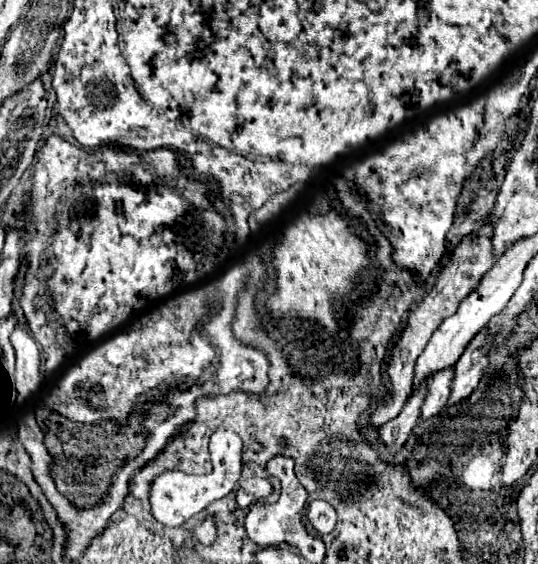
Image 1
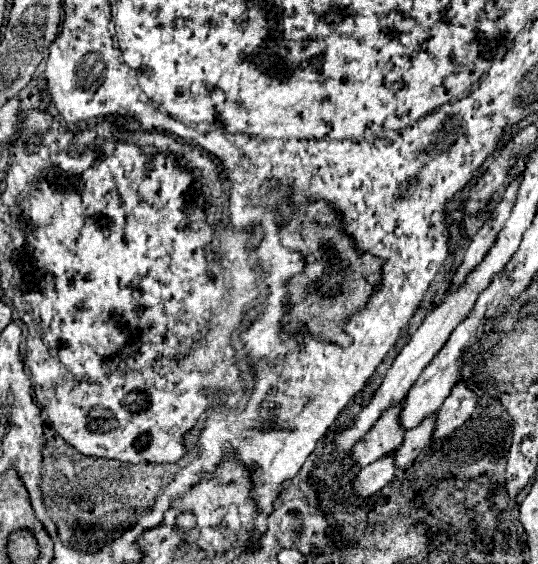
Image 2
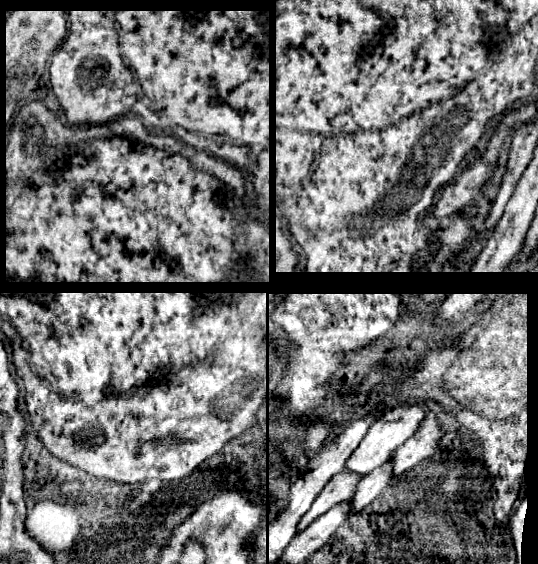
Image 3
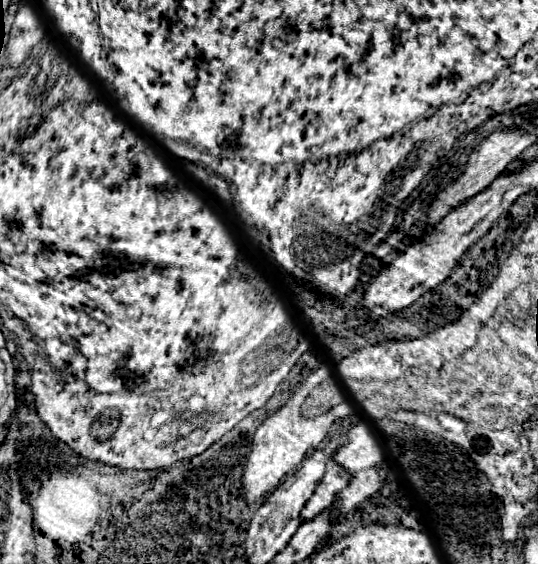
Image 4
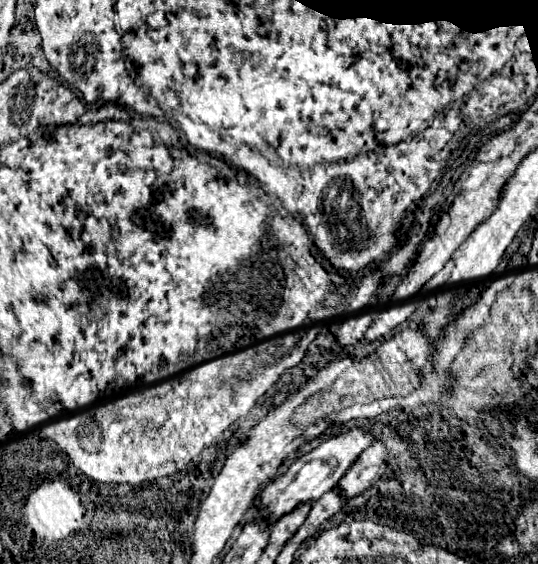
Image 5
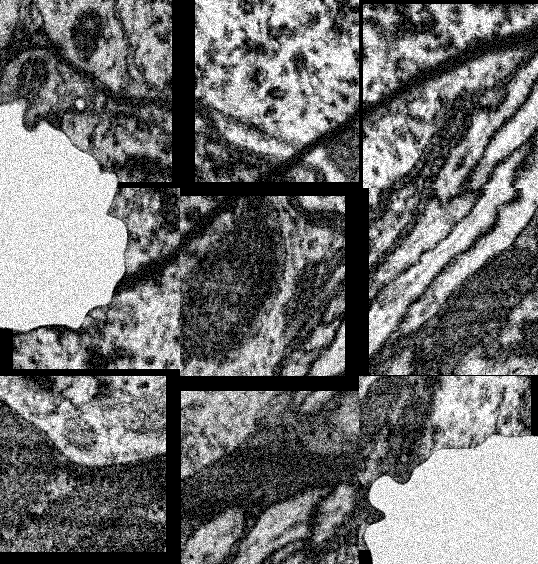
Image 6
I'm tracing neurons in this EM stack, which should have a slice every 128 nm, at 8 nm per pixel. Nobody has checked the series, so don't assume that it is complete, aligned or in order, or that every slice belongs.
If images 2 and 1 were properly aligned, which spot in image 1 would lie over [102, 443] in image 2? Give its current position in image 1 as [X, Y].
[90, 425]

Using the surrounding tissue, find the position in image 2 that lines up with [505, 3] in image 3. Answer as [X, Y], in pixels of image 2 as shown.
[498, 13]

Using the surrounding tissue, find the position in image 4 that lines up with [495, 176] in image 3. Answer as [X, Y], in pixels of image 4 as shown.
[471, 189]

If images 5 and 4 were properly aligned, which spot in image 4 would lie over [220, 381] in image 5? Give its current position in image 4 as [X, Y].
[247, 375]

